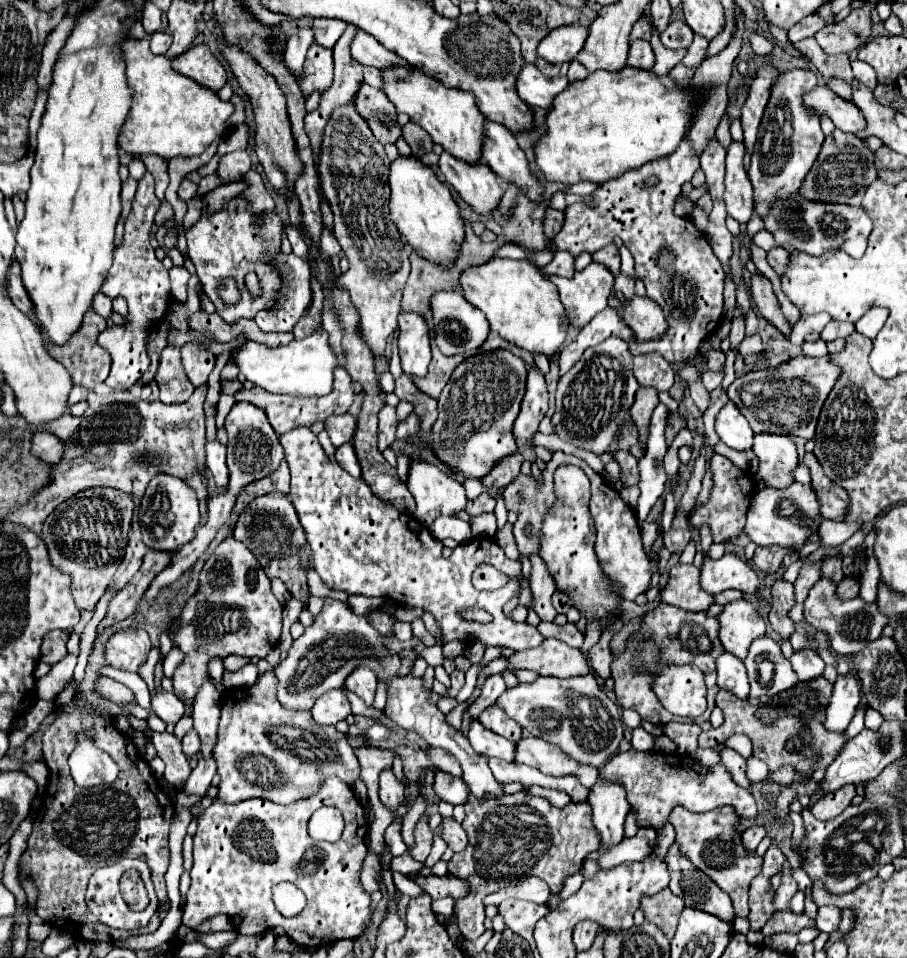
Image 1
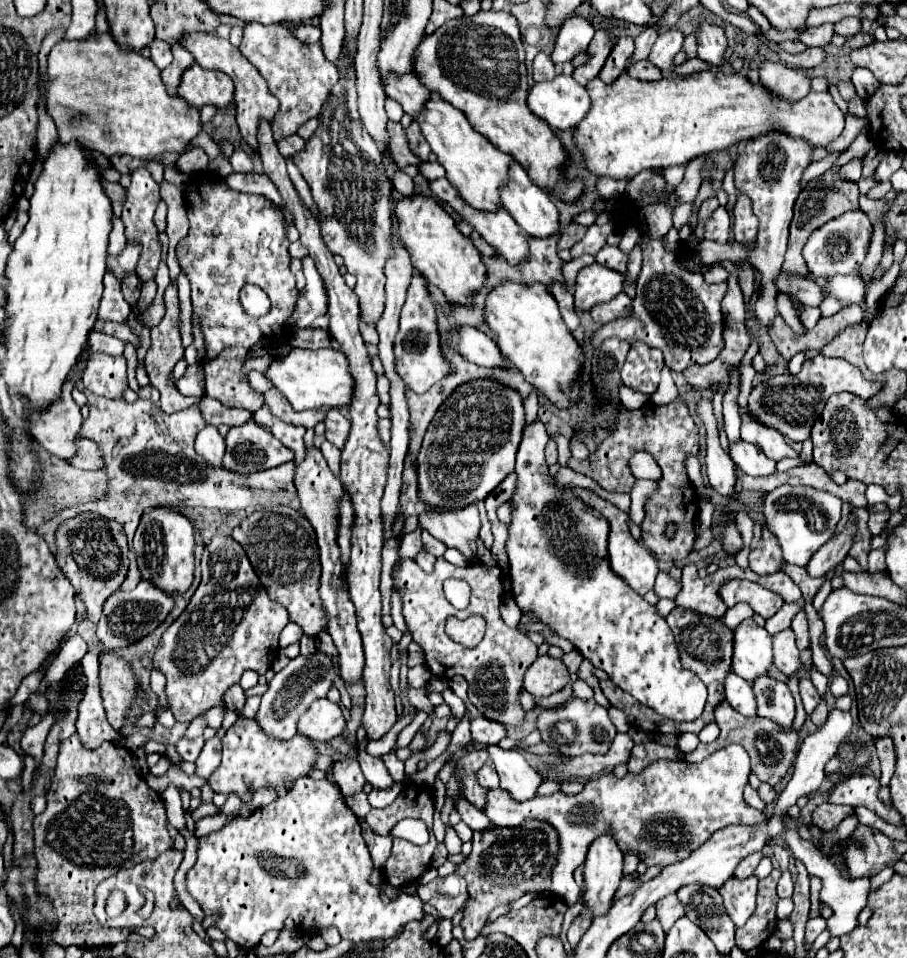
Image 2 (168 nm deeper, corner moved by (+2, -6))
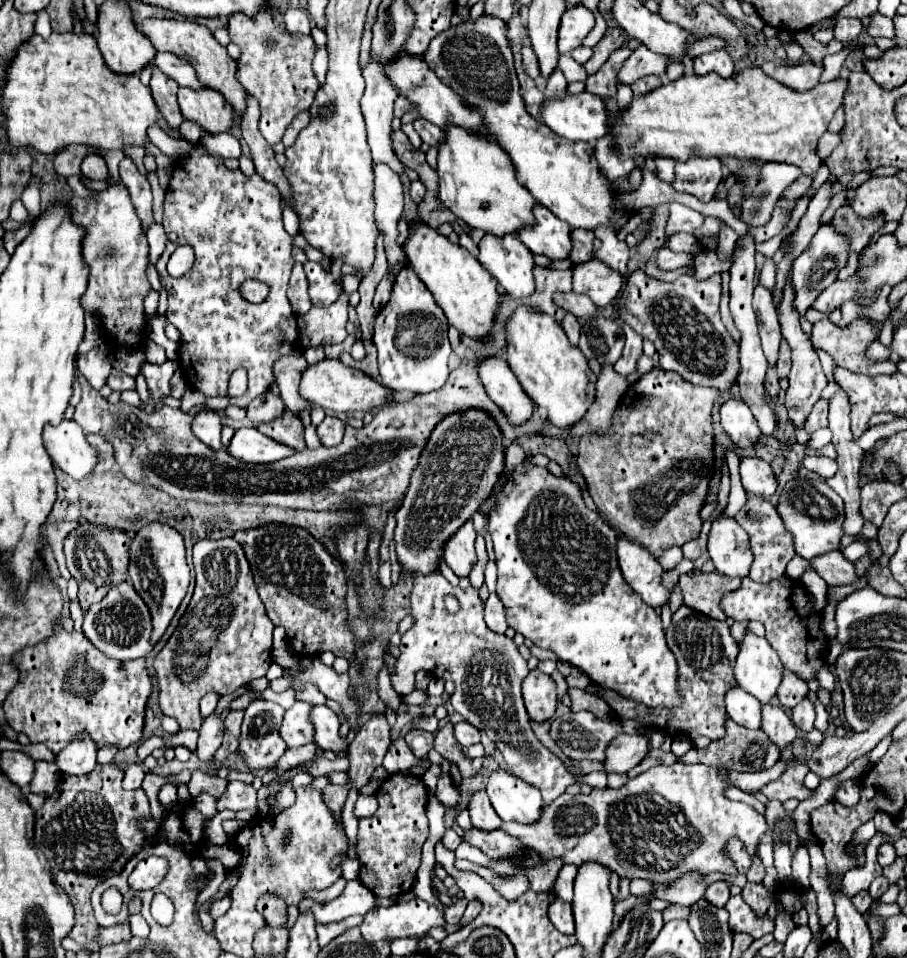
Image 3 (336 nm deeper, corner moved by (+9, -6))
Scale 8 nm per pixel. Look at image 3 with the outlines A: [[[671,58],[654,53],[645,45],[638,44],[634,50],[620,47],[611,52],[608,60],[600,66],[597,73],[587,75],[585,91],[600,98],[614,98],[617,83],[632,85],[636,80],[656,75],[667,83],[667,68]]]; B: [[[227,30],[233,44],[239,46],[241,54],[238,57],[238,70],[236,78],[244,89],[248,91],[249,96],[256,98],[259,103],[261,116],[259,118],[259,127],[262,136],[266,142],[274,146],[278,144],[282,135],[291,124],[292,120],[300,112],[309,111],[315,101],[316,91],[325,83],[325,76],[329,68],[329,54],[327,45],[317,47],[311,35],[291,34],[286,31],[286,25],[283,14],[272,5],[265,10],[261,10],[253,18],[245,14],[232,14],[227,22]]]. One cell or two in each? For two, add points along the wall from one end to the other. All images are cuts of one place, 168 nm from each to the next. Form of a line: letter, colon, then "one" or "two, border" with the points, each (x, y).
A: two, border (631, 51), (617, 73), (616, 79), (618, 81)
B: two, border (316, 46), (312, 59), (312, 70), (320, 85)

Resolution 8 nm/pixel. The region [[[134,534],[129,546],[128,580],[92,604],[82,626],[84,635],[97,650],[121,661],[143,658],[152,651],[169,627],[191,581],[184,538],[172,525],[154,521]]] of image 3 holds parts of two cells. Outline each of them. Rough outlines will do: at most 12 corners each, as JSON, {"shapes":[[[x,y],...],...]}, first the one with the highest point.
{"shapes":[[[154,521],[134,534],[128,580],[155,645],[186,596],[184,538]],[[130,580],[90,606],[82,631],[116,660],[153,648],[151,614]]]}

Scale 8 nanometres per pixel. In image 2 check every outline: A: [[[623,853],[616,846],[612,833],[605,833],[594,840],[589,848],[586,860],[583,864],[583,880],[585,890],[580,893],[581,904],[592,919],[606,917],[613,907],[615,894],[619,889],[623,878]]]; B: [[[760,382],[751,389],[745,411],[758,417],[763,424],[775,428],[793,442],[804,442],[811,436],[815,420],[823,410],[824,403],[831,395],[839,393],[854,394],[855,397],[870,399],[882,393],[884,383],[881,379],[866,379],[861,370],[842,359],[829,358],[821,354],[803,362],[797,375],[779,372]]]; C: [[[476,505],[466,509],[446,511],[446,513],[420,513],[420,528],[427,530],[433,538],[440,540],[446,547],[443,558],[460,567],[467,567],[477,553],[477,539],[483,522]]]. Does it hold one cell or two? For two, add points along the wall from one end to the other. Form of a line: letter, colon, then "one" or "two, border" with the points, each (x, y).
A: one
B: one
C: two, border (447, 548), (453, 547), (458, 549), (470, 560)

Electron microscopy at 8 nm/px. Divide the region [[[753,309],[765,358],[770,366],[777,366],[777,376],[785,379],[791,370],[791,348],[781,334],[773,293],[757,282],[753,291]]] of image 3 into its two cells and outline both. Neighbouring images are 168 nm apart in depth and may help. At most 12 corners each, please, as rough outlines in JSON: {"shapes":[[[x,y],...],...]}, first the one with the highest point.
{"shapes":[[[757,282],[753,309],[761,349],[777,365],[782,334],[773,293]],[[782,337],[777,358],[777,376],[788,377],[791,370],[791,348]]]}

